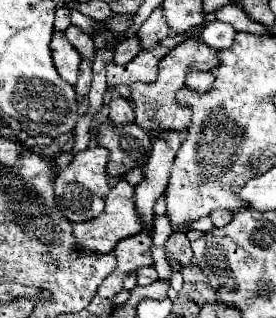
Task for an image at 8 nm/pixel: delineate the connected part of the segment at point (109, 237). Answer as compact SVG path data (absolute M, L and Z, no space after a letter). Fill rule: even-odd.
M124 178L118 180L106 196L104 212L100 216L88 220L88 222L74 224L74 236L78 242L78 252L112 252L114 246L118 244L118 240L126 238L126 236L134 236L144 228L144 222L136 212L134 190L136 188L132 184L128 184Z

